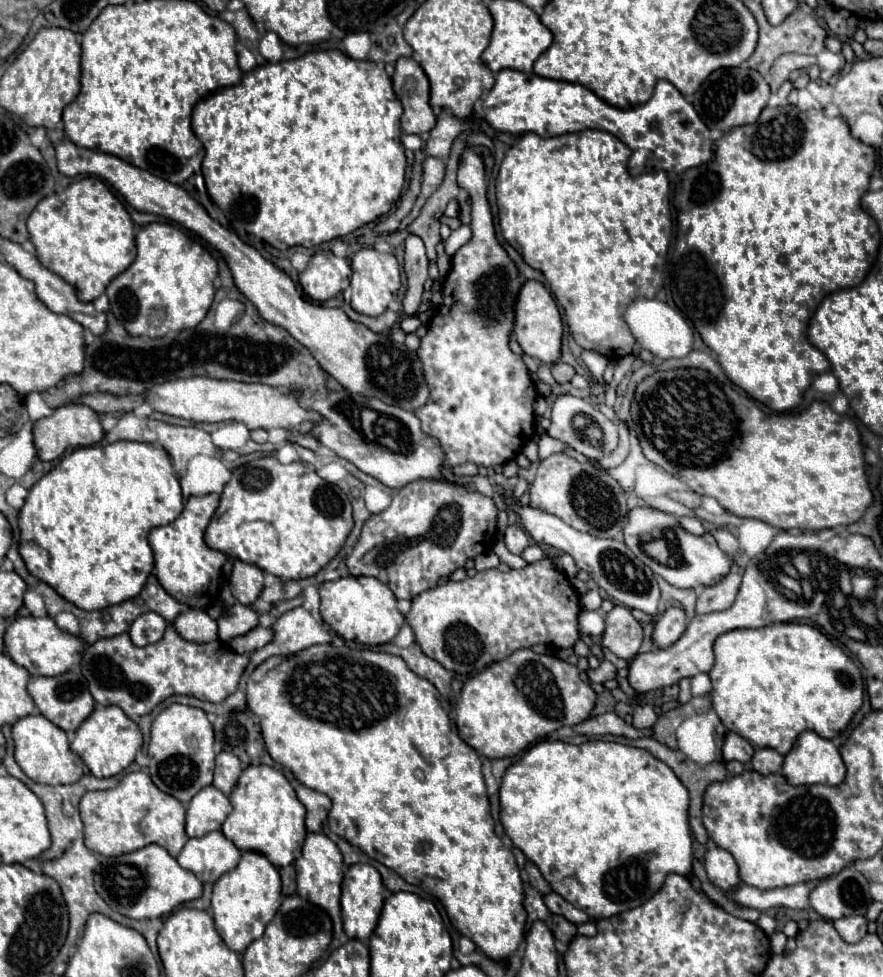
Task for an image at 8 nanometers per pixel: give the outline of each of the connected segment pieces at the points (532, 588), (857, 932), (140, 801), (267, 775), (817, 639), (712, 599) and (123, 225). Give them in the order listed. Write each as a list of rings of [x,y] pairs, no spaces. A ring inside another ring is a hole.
[[[548,554],[546,558],[532,562],[520,570],[500,572],[492,568],[476,572],[474,576],[464,578],[460,582],[446,582],[436,588],[430,588],[412,600],[412,608],[406,616],[406,622],[414,630],[416,642],[426,656],[434,658],[450,672],[476,674],[488,664],[504,660],[512,652],[520,648],[530,648],[534,644],[546,644],[550,648],[572,648],[580,638],[578,614],[578,592],[572,588],[566,574],[556,568],[554,556]]]
[[[850,916],[844,920],[834,920],[832,924],[846,942],[858,942],[864,938],[864,932],[866,932],[866,918],[864,916]]]
[[[130,772],[116,784],[116,788],[86,792],[80,800],[86,846],[102,856],[120,856],[148,844],[160,844],[176,858],[188,842],[184,812],[184,804],[158,790],[146,772]]]
[[[248,766],[242,772],[234,792],[230,794],[230,802],[234,810],[222,824],[222,832],[236,844],[236,848],[244,852],[260,852],[276,868],[288,866],[296,860],[296,850],[304,844],[306,838],[306,808],[300,804],[294,788],[282,776],[282,772],[270,766]]]
[[[778,622],[764,628],[740,628],[730,630],[714,642],[714,668],[712,680],[712,708],[720,716],[722,724],[746,738],[752,746],[774,748],[782,756],[790,752],[796,736],[804,730],[812,730],[822,738],[834,738],[842,732],[856,710],[862,706],[864,682],[860,680],[860,668],[840,646],[832,644],[818,628],[800,622]]]
[[[734,562],[728,576],[724,576],[724,580],[716,582],[714,586],[702,588],[704,592],[700,592],[698,602],[696,602],[696,612],[698,614],[710,614],[710,612],[718,612],[718,610],[726,610],[732,606],[736,592],[740,588],[740,566]]]
[[[96,176],[76,180],[62,192],[40,200],[28,216],[28,234],[38,260],[72,284],[80,302],[92,302],[104,294],[110,280],[136,258],[134,224],[124,204]]]

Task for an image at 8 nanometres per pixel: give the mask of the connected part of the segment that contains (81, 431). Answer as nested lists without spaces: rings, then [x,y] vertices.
[[[64,404],[54,410],[52,416],[46,416],[34,424],[34,444],[40,460],[50,462],[60,458],[68,448],[78,446],[94,446],[104,438],[104,428],[100,424],[100,416],[84,406],[84,404]]]

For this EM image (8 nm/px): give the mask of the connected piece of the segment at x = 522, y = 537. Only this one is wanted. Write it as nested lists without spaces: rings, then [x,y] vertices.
[[[510,524],[510,526],[506,528],[504,538],[506,538],[506,546],[508,546],[508,550],[510,550],[512,554],[522,554],[522,550],[530,544],[528,534],[526,534],[524,528],[518,526],[518,524]]]

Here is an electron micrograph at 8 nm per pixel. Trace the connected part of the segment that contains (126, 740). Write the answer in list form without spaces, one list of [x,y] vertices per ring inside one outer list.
[[[98,706],[74,732],[74,740],[70,742],[70,748],[84,760],[84,764],[90,768],[90,772],[96,778],[108,778],[116,776],[122,770],[126,770],[142,746],[142,732],[134,720],[130,720],[120,708],[116,706]]]

